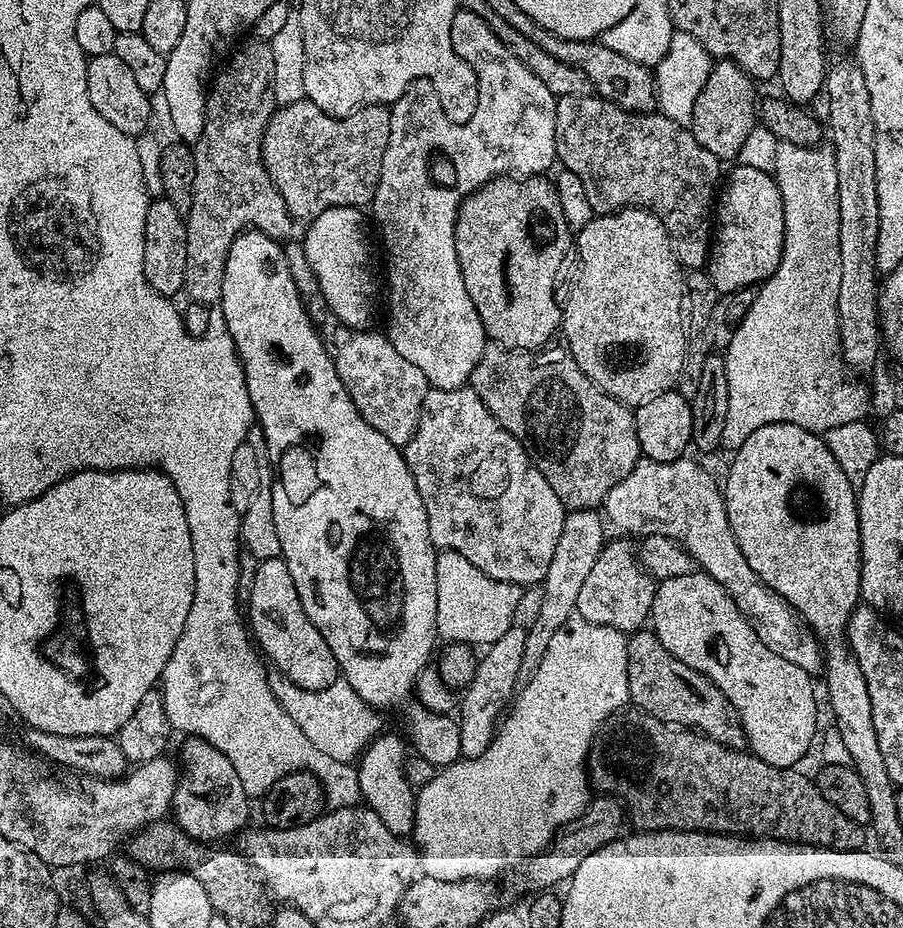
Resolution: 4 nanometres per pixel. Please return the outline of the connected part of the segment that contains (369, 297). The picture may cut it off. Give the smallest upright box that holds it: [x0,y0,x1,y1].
[304,208,376,330]

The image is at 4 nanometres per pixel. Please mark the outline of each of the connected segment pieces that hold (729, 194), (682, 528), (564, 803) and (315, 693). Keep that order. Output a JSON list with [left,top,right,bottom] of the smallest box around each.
[[706,163,784,294],[602,458,822,673],[410,615,628,882],[268,670,381,764]]

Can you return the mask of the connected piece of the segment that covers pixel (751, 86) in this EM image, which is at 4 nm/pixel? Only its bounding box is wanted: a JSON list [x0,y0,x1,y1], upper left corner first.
[690,60,758,162]

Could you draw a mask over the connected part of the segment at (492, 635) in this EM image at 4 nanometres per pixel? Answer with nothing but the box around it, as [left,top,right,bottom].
[436,550,521,642]

